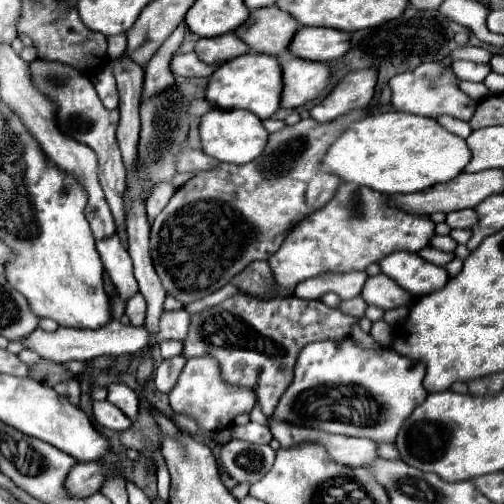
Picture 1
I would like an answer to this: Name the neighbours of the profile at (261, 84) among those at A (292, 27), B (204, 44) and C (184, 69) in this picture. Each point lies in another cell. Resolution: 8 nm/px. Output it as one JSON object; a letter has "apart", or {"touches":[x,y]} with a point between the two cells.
{"A":{"touches":[266,53]},"B":{"touches":[235,57]},"C":{"touches":[213,72]}}

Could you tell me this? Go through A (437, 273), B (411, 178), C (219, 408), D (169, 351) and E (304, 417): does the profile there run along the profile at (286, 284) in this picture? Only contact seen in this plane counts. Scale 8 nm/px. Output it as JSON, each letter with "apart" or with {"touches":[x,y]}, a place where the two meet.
{"A":{"touches":[396,251]},"B":{"touches":[365,187]},"C":"apart","D":"apart","E":"apart"}

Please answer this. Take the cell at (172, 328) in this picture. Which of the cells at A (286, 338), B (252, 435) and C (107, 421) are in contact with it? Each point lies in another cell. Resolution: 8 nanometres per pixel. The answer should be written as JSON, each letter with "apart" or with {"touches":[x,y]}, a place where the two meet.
{"A":{"touches":[187,328]},"B":"apart","C":"apart"}

